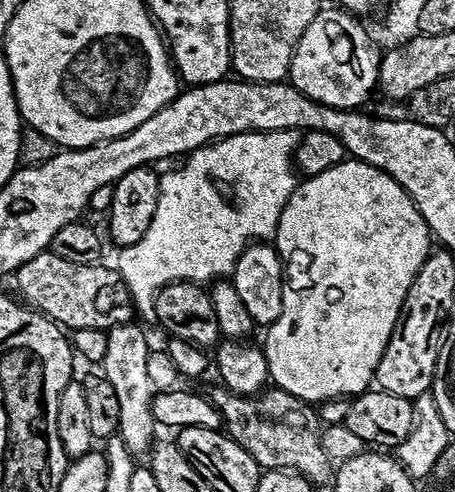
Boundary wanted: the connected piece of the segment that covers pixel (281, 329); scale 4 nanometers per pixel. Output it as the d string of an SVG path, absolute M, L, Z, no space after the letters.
M344 160L325 172L304 177L296 185L291 199L287 201L281 212L279 227L276 228L273 235L273 245L285 263L285 285L281 316L277 316L277 320L265 330L265 334L267 334L265 351L270 381L278 389L297 396L302 402L312 404L323 404L328 400L339 400L344 396L362 394L372 385L377 364L389 344L391 334L395 331L395 325L399 323L399 309L403 307L407 290L413 284L424 258L433 250L433 235L421 216L421 212L415 207L415 201L407 195L407 191L401 184L397 184L397 180L393 180L383 170L370 166L368 162Z

